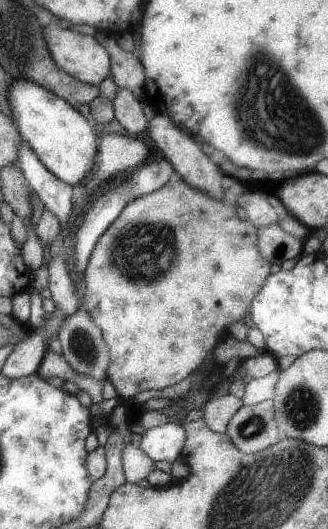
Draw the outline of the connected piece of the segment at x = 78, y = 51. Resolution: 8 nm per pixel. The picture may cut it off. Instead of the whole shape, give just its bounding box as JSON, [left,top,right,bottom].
[44,23,112,86]

